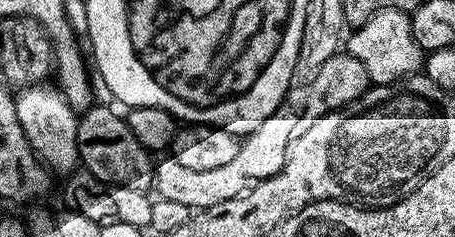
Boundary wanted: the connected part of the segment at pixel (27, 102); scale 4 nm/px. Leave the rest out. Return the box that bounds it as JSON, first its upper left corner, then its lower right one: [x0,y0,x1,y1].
[16,84,79,173]

